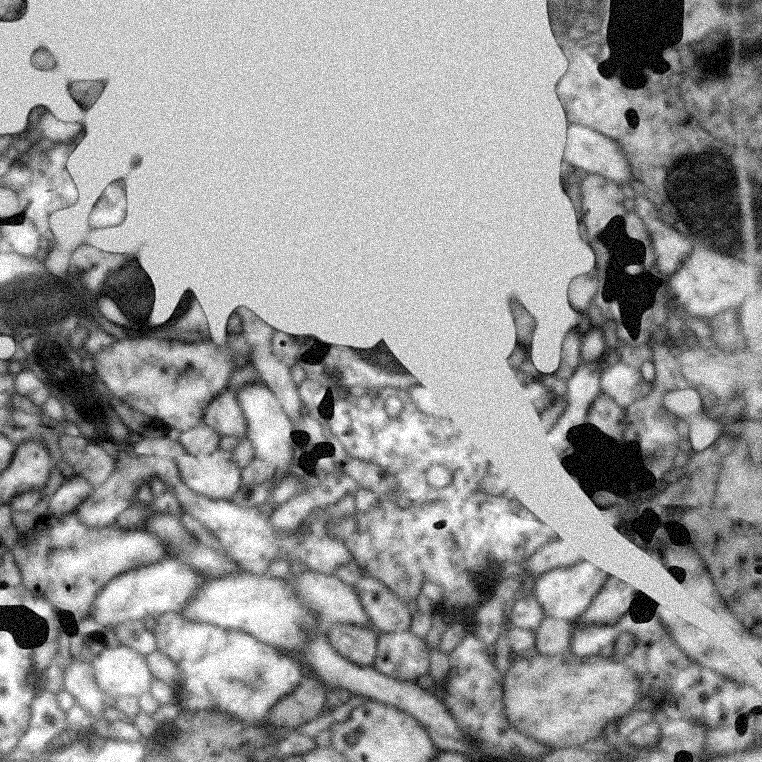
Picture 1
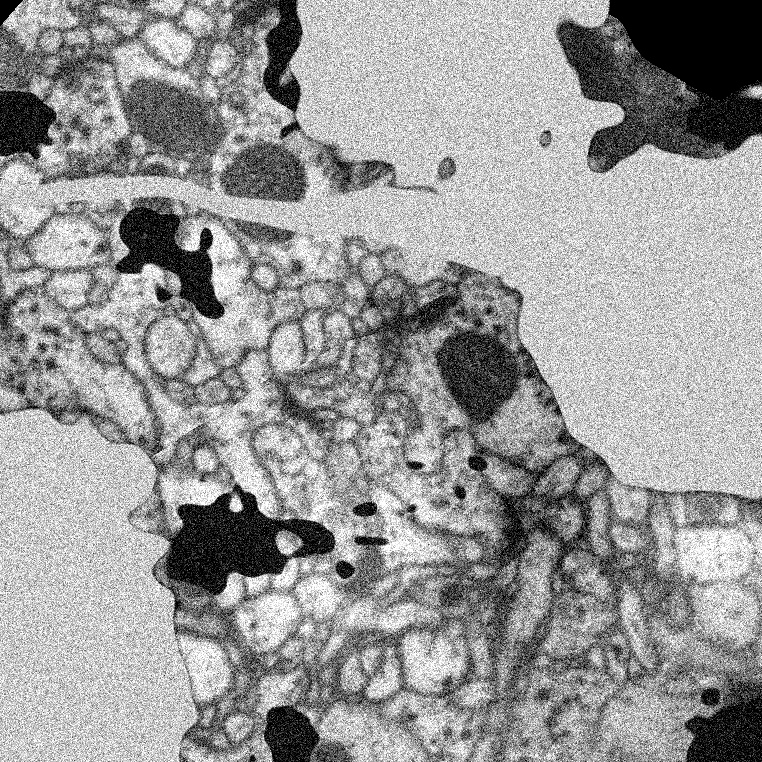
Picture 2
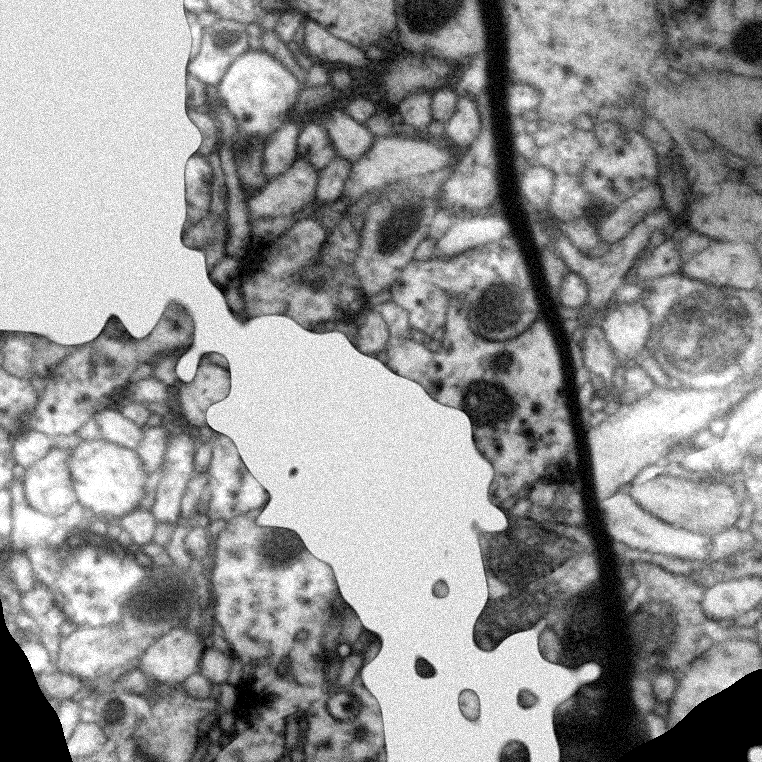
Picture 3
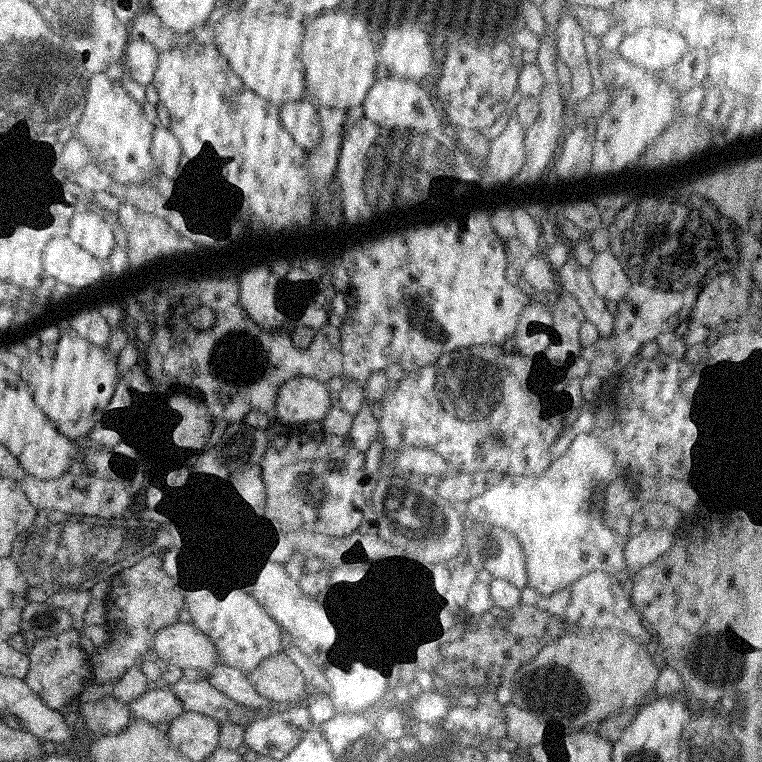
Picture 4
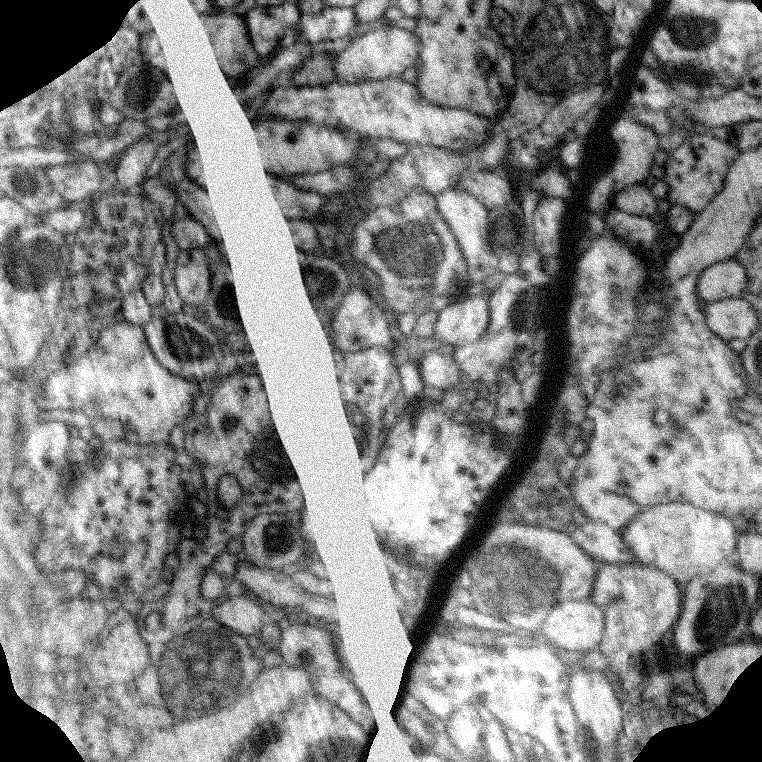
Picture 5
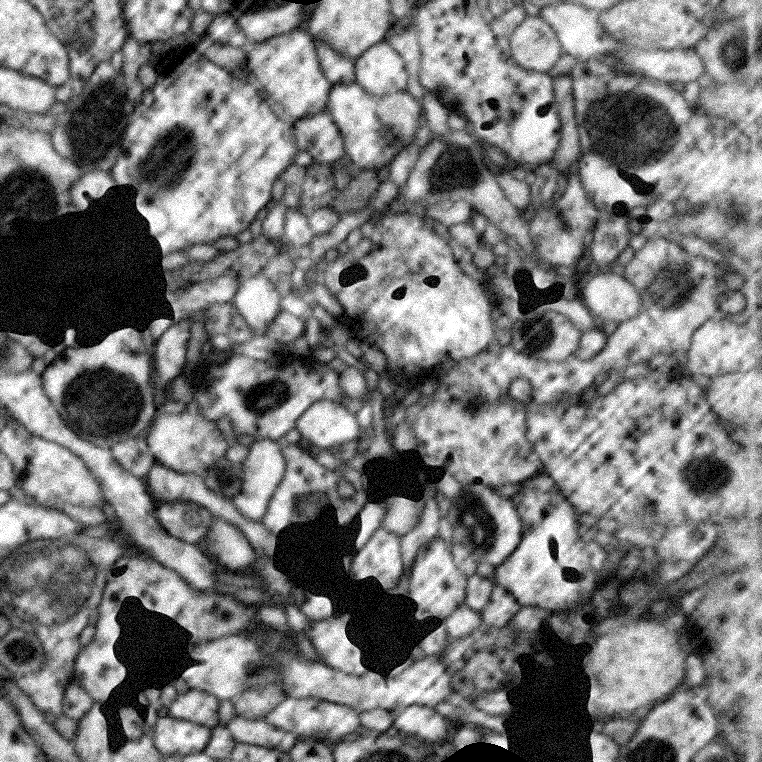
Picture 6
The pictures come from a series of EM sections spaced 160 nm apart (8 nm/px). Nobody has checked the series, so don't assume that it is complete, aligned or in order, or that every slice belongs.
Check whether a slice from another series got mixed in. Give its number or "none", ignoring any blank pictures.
none

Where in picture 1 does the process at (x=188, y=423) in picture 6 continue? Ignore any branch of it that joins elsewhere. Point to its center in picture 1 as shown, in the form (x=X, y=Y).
(x=204, y=467)

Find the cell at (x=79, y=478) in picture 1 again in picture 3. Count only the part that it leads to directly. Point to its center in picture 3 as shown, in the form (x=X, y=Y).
(x=117, y=429)

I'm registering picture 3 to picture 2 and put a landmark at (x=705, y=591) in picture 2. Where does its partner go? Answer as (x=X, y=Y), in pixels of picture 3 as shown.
(x=726, y=240)

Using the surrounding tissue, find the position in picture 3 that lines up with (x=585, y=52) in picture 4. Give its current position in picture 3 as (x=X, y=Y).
(x=664, y=629)

